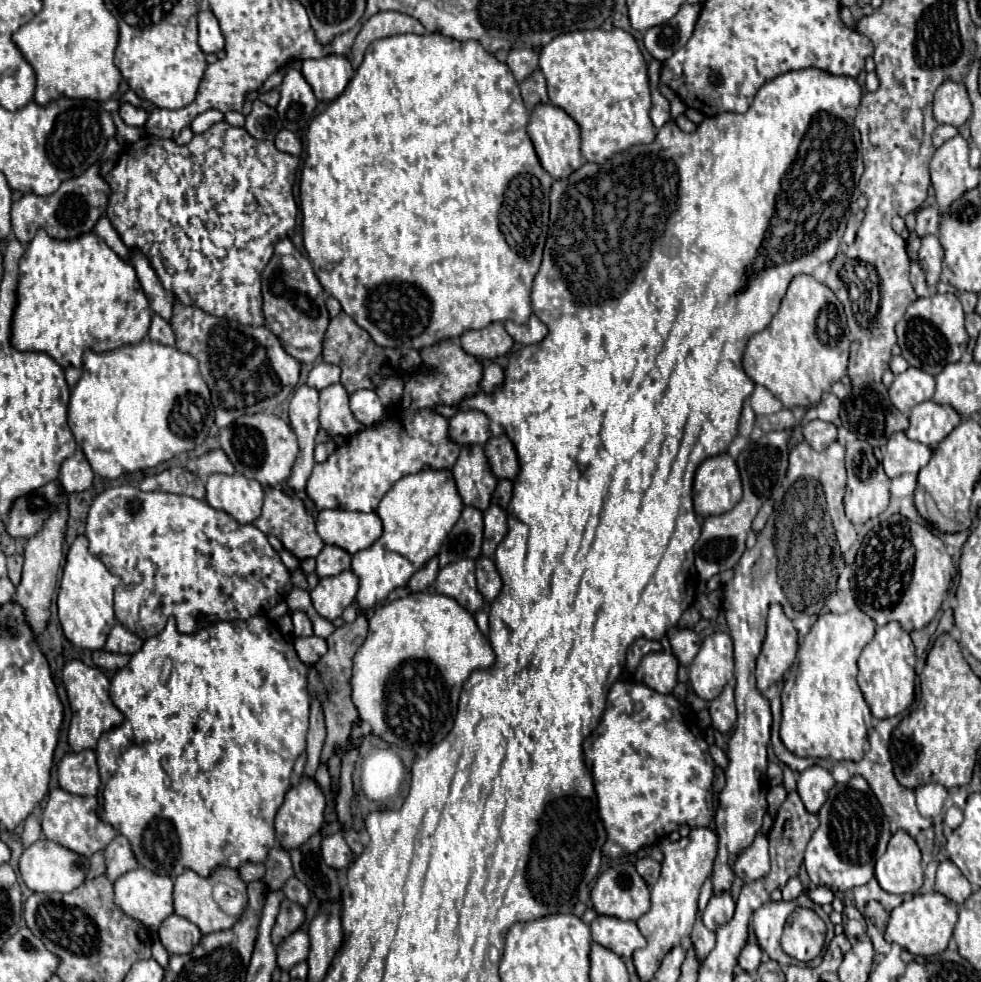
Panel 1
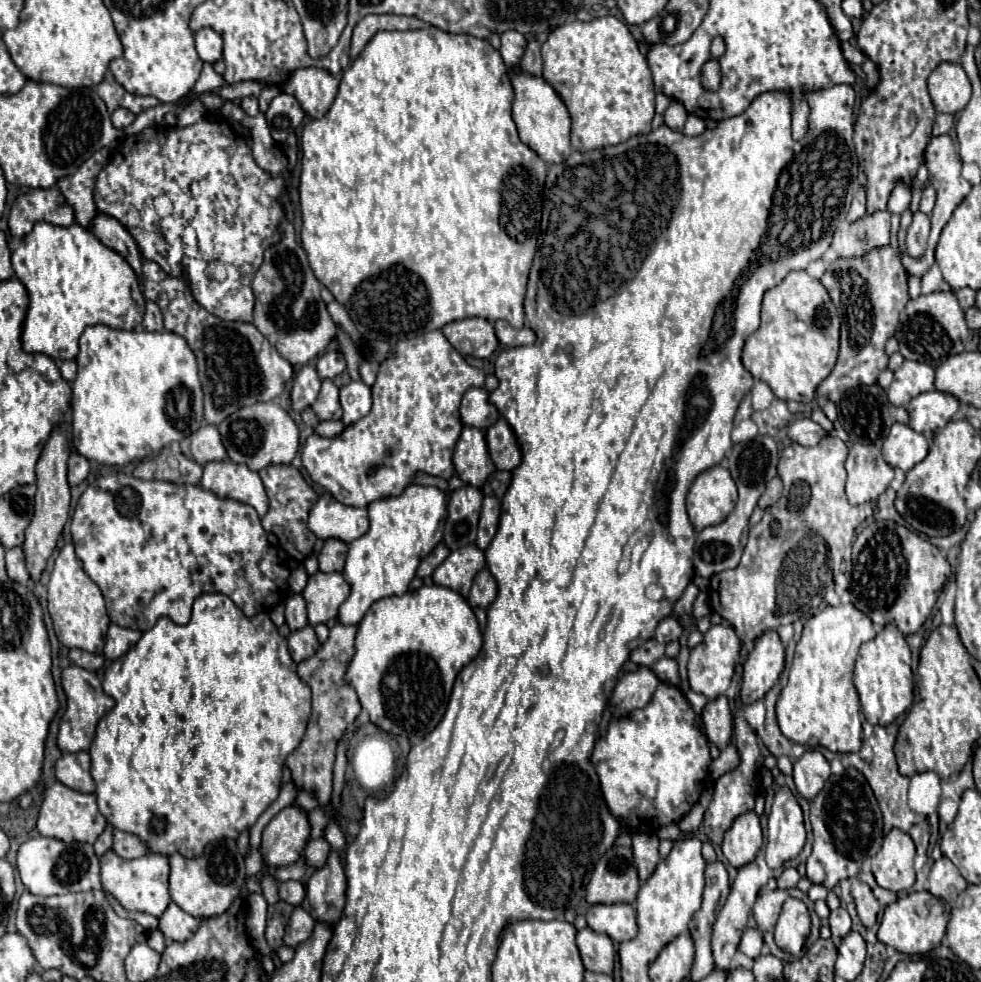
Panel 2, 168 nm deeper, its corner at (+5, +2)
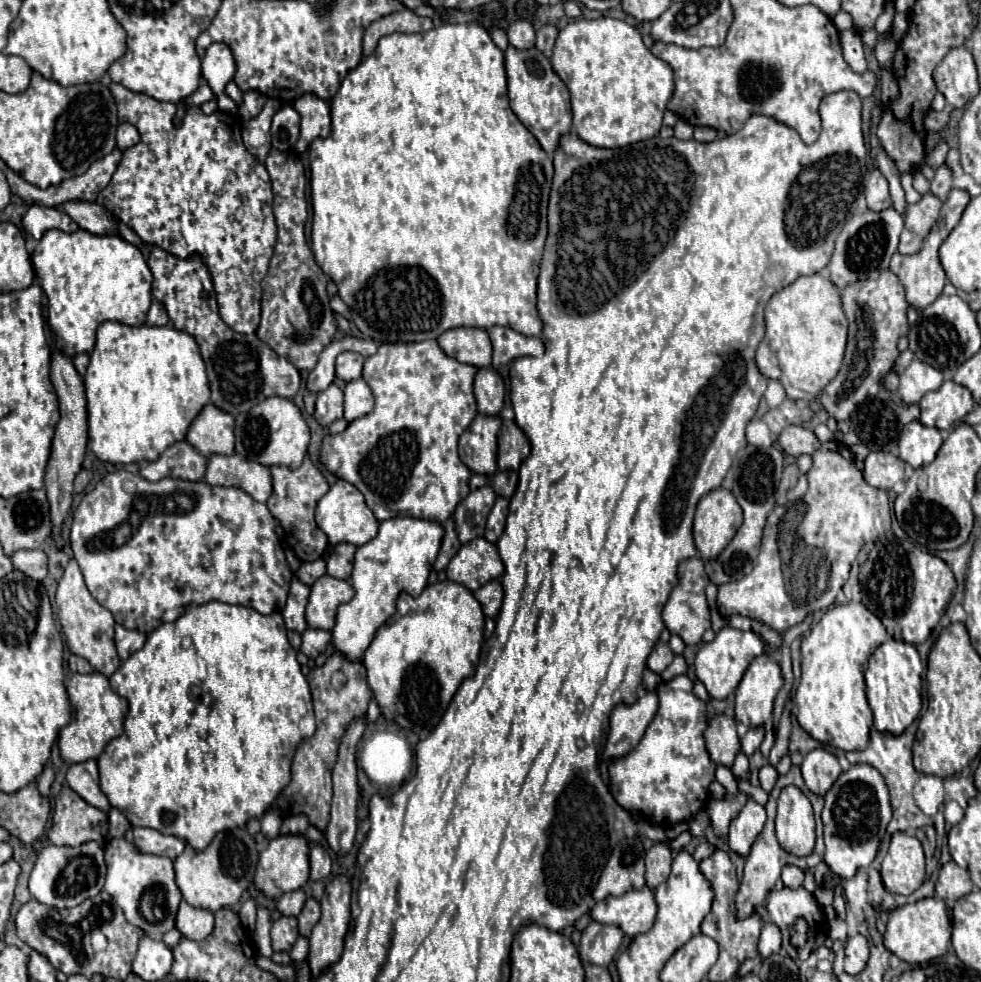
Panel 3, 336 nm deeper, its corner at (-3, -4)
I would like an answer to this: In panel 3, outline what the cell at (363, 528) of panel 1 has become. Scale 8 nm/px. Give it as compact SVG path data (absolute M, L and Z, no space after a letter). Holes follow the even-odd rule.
M337 481L329 489L329 493L321 497L321 501L317 503L317 509L315 509L315 521L317 521L319 529L327 535L331 545L337 545L337 543L351 543L357 547L365 545L377 537L377 527L379 527L379 521L367 509L365 499L357 491L357 487L353 487L347 481Z

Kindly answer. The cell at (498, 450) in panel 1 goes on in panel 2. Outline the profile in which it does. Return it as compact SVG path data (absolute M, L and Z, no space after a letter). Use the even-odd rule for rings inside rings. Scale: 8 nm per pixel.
M499 417L497 423L485 431L485 439L497 469L513 471L521 463L521 447L513 435L513 429L503 417Z

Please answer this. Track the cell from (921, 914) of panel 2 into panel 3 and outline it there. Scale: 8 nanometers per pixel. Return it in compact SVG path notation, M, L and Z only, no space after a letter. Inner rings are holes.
M927 897L917 903L893 909L889 913L887 931L883 935L883 941L891 953L895 953L899 959L911 965L928 964L935 957L941 957L943 953L947 953L947 947L951 941L951 919L947 915L945 901L937 897Z

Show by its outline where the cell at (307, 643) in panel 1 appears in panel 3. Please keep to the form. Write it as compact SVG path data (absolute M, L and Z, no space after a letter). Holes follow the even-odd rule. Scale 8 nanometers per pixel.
M307 629L307 631L303 633L303 645L301 645L301 651L303 651L307 657L317 657L319 653L325 651L329 639L331 639L331 633L329 633L329 631Z

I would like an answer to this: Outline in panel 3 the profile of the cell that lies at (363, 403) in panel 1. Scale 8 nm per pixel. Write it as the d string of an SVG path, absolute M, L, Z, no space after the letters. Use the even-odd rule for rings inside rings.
M363 379L349 381L345 387L345 421L351 423L373 411L373 393Z

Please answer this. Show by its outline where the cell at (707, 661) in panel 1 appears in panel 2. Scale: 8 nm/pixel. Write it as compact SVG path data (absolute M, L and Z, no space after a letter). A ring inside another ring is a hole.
M713 625L705 635L703 641L691 649L687 671L689 671L689 685L693 691L703 693L709 699L717 699L719 695L725 695L737 663L741 663L741 639L729 625Z

